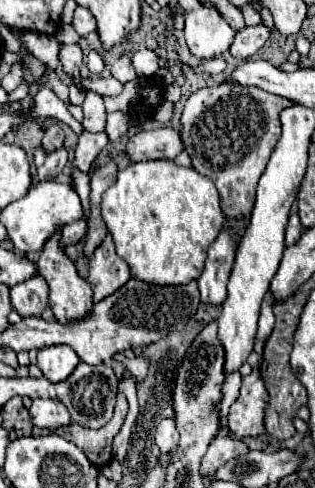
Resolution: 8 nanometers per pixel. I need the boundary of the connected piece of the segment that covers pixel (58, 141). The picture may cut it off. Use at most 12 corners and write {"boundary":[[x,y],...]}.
{"boundary":[[58,125],[44,131],[42,149],[52,153],[64,145],[64,131]]}

